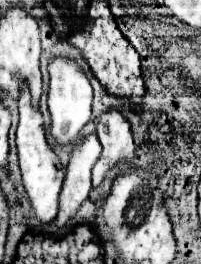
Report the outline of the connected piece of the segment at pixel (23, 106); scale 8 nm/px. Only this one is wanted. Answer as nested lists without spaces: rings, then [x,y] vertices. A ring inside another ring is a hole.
[[[28,84],[20,86],[20,124],[16,132],[16,144],[18,144],[18,156],[20,156],[20,170],[22,170],[22,182],[28,192],[28,198],[32,202],[32,210],[38,216],[40,222],[52,222],[58,214],[58,194],[64,180],[64,168],[60,164],[58,154],[50,148],[46,142],[46,130],[44,130],[44,118],[38,108],[32,104],[30,88]]]

